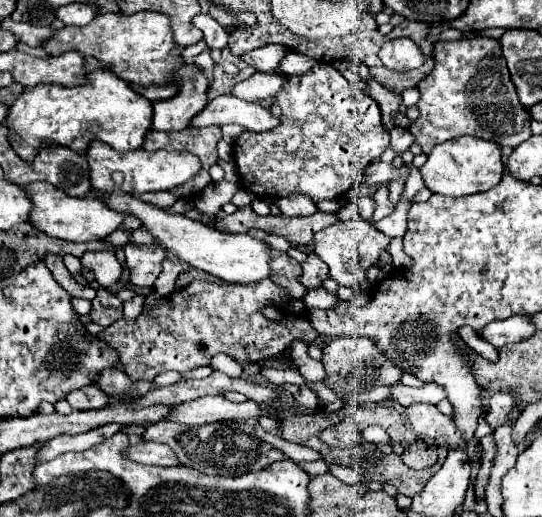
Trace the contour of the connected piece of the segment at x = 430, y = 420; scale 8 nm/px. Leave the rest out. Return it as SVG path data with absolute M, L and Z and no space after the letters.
M413 403L409 407L405 407L405 415L411 423L411 427L415 429L417 435L433 439L435 445L439 447L465 447L469 453L469 459L473 461L477 455L477 439L473 439L471 443L463 443L461 441L461 433L459 429L453 425L453 419L439 413L435 405L429 403Z

